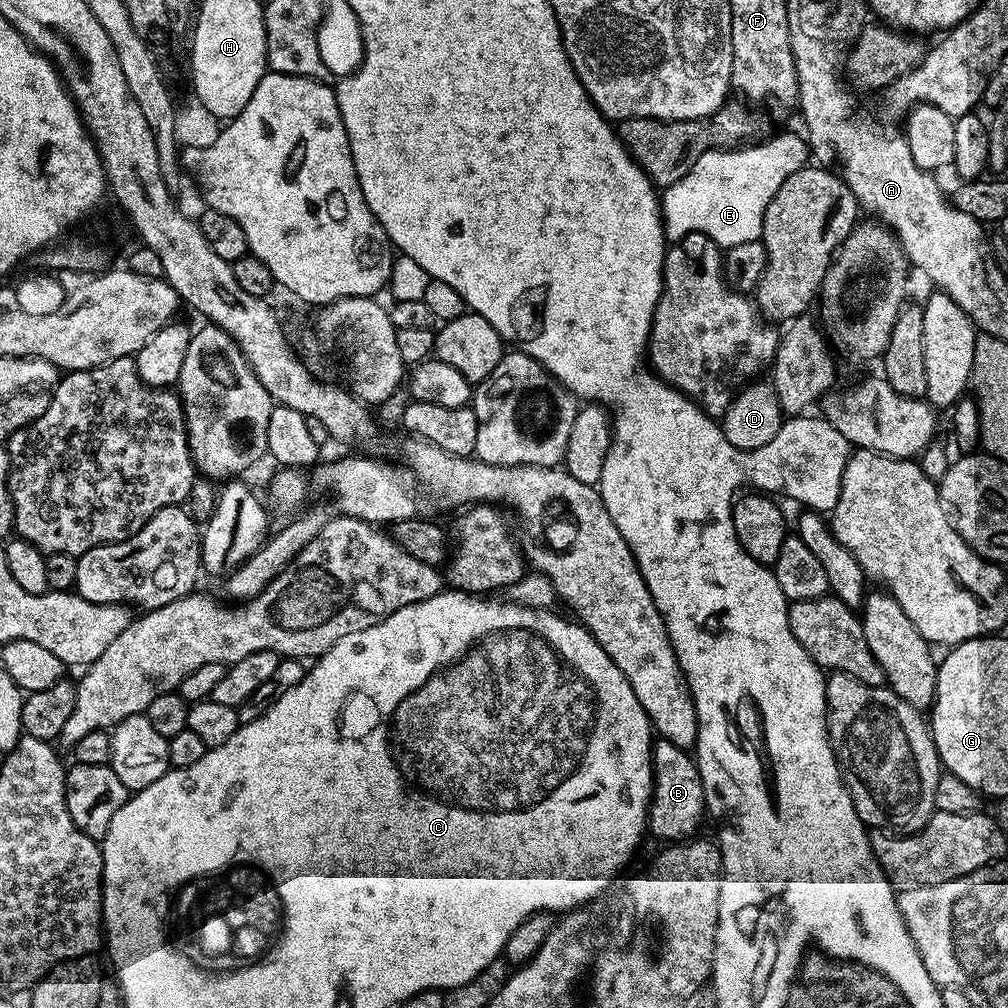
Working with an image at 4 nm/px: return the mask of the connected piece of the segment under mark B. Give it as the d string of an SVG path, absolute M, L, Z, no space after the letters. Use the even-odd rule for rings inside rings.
M657 739L652 746L652 801L648 803L647 831L652 832L664 842L683 842L693 839L700 828L700 823L706 820L704 807L704 791L702 790L702 778L696 765L693 753L687 748L674 746L674 742Z

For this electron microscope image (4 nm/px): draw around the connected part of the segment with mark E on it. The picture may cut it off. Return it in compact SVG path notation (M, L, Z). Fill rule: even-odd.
M784 132L763 142L739 148L719 148L702 154L702 158L698 158L678 182L663 189L665 237L675 242L691 232L701 232L724 250L742 246L742 242L760 240L770 198L778 194L778 186L782 186L790 174L809 163L808 141L797 132Z

